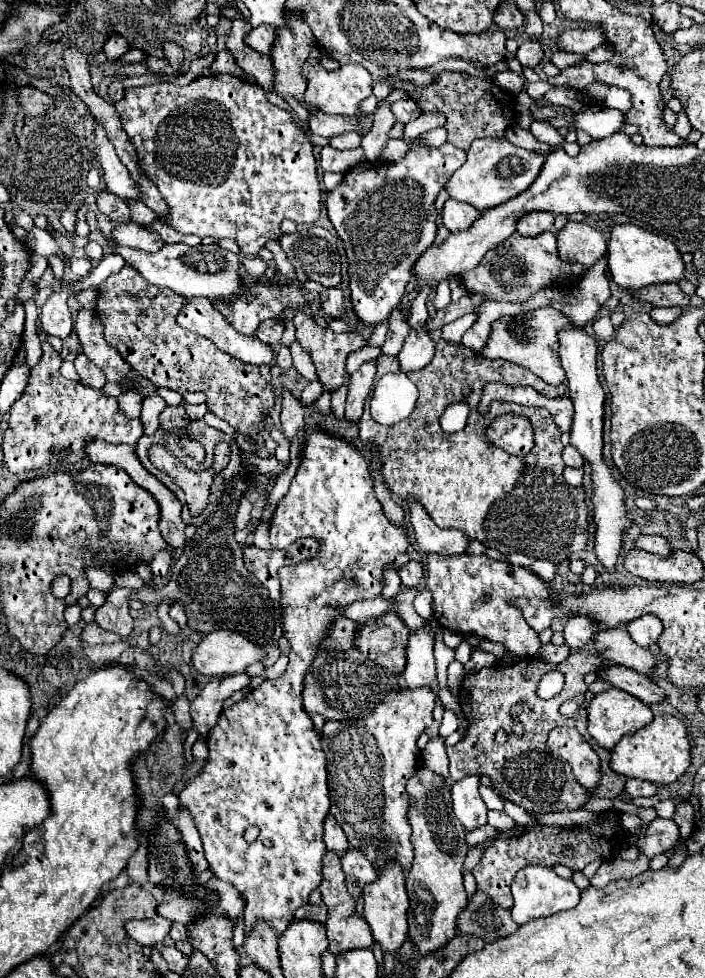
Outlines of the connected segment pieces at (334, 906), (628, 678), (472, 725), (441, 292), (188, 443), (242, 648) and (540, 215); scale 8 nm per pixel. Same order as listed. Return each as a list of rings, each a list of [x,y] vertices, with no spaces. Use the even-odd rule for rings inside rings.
[[[327,852],[323,856],[323,880],[321,880],[321,886],[319,886],[319,892],[321,893],[322,900],[327,906],[327,920],[325,920],[325,926],[327,926],[327,940],[329,940],[329,950],[333,954],[339,954],[343,950],[351,950],[351,948],[369,948],[371,942],[373,942],[373,936],[371,936],[371,928],[367,924],[367,920],[357,912],[355,908],[355,900],[351,898],[351,894],[347,892],[347,886],[345,886],[345,874],[341,870],[341,858],[337,852]]]
[[[625,666],[601,668],[599,678],[605,678],[611,686],[629,692],[631,696],[639,698],[645,704],[659,704],[659,702],[667,700],[665,690],[659,688],[651,678],[647,678],[645,674],[639,674],[631,668],[625,668]]]
[[[575,650],[559,666],[541,662],[539,658],[521,658],[519,662],[513,662],[513,664],[493,664],[493,666],[487,666],[487,668],[481,668],[477,672],[467,674],[465,680],[463,680],[463,686],[459,690],[459,698],[461,698],[461,710],[463,710],[465,720],[469,722],[469,728],[467,728],[467,734],[465,734],[463,740],[459,740],[455,746],[447,748],[449,759],[447,784],[453,786],[455,782],[467,775],[489,776],[493,780],[493,786],[507,800],[515,802],[517,806],[521,806],[521,808],[525,808],[527,812],[533,812],[533,814],[547,814],[547,812],[559,812],[559,810],[579,810],[593,796],[607,798],[607,800],[619,798],[625,790],[625,780],[627,778],[623,778],[621,774],[615,774],[609,768],[609,758],[611,758],[609,750],[601,748],[587,734],[587,710],[583,708],[585,692],[587,692],[587,684],[583,682],[583,678],[589,672],[597,672],[601,666],[603,666],[603,660],[597,654],[585,652],[585,650]],[[551,670],[559,670],[565,676],[565,686],[555,698],[541,700],[535,694],[535,690],[537,690],[537,684],[539,684],[541,676],[551,672]],[[513,698],[517,698],[517,700],[521,698],[525,702],[523,712],[517,716],[517,720],[525,728],[525,736],[521,736],[521,738],[517,738],[511,732],[513,716],[509,712],[511,712],[511,706],[515,702],[509,704],[509,700],[513,700]],[[565,700],[573,700],[573,702],[581,704],[581,712],[573,718],[561,716],[559,706]],[[557,726],[577,728],[579,734],[583,738],[587,738],[587,742],[599,754],[599,758],[601,758],[601,780],[593,790],[583,788],[577,782],[577,778],[573,776],[571,766],[565,760],[557,758],[549,750],[547,736]],[[497,730],[507,732],[507,740],[503,744],[493,742],[493,736],[495,736]]]
[[[453,278],[441,282],[441,284],[437,286],[437,290],[435,290],[435,300],[433,300],[433,304],[435,304],[437,310],[445,308],[445,306],[451,302],[451,292],[449,292],[449,282],[451,282],[451,280],[453,280]]]
[[[183,438],[181,444],[183,444],[183,448],[187,450],[187,454],[193,456],[197,462],[203,462],[203,460],[205,460],[205,450],[203,450],[201,444],[197,444],[195,440],[189,440],[189,438]]]
[[[209,632],[193,652],[191,666],[207,676],[225,676],[243,672],[249,664],[259,662],[263,650],[237,632]]]
[[[531,212],[517,220],[515,230],[521,236],[537,236],[541,232],[553,230],[553,222],[555,222],[555,216],[551,212]]]

